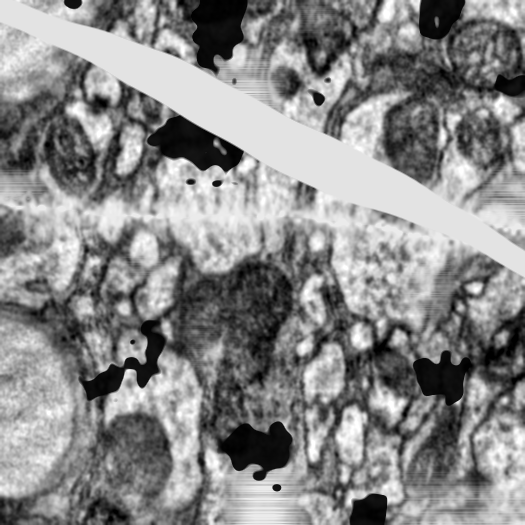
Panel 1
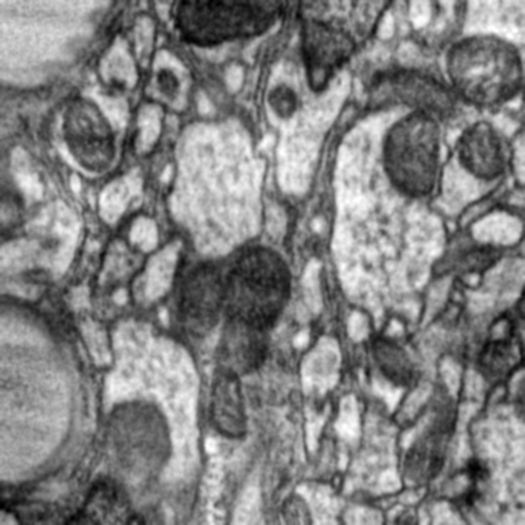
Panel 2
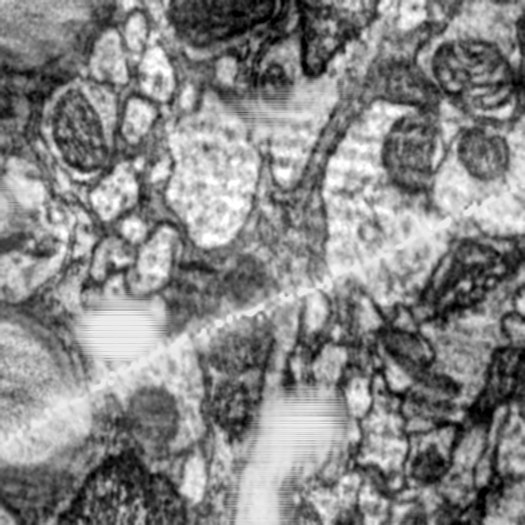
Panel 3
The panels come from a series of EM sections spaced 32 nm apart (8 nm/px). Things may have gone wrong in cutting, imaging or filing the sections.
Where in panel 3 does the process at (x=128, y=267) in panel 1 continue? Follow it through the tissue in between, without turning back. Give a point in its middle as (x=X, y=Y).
(x=111, y=255)

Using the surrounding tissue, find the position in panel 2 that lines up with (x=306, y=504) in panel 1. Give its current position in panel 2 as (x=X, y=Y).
(x=304, y=492)

